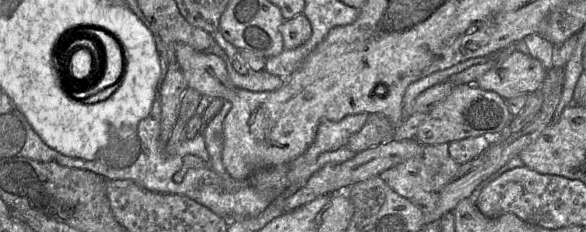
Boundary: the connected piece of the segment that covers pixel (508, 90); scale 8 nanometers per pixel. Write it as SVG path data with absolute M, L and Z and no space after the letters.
M514 51L480 76L474 84L507 100L537 91L545 77L546 69L539 60Z

